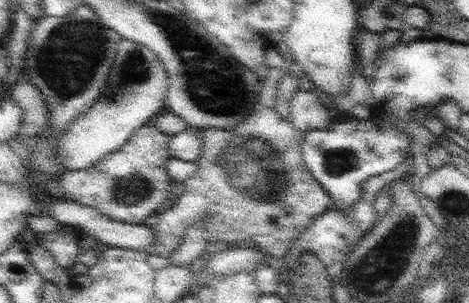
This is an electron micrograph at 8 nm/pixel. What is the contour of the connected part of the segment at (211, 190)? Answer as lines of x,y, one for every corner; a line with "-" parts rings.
274,43
266,47
265,54
269,73
262,83
259,99
254,103
254,109
250,111
250,115
234,127
198,128
204,140
202,155
196,162
198,169
183,182
184,191
178,203
160,214
160,221
154,226
156,241
148,247
149,255
159,255
170,259
170,254
182,242
182,236
190,230
190,226
206,218
206,237
212,249
229,250
240,245
251,244
256,245
260,251
264,251
264,254
271,254
281,261
282,257
288,255
288,251
292,249
306,228
310,227
322,213
326,213
329,207
332,207
332,198
328,190
314,178
314,174
310,173
306,166
300,132
292,122
286,121
274,109
278,83
288,73
290,59
285,49

